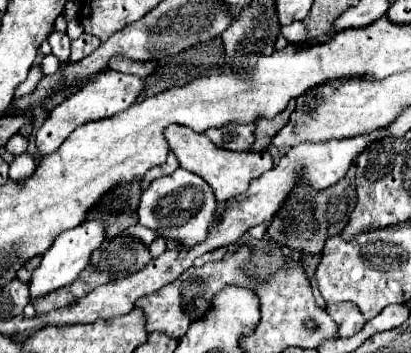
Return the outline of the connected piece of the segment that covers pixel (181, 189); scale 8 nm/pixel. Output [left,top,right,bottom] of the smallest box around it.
[139,167,217,257]

